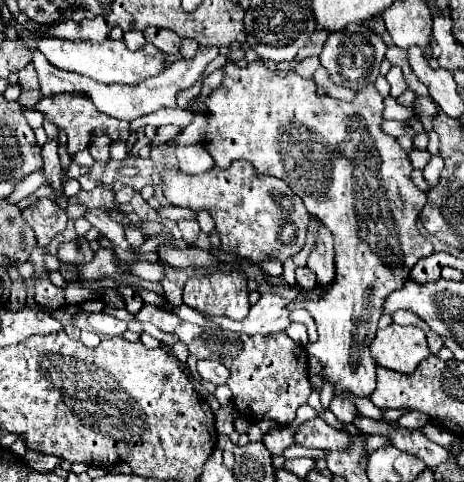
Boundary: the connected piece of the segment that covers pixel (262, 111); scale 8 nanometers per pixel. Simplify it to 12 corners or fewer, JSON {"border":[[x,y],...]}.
{"border":[[226,62],[204,146],[284,180],[334,234],[304,302],[330,412],[370,398],[382,298],[434,252],[426,194],[352,102]]}

